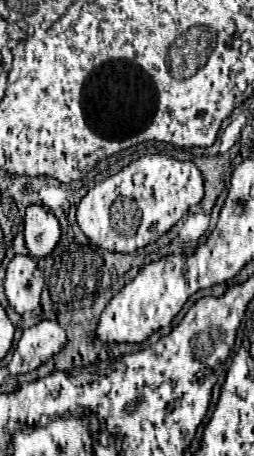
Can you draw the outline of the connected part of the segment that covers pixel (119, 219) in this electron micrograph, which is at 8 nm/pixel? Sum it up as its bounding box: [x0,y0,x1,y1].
[77,154,203,254]

